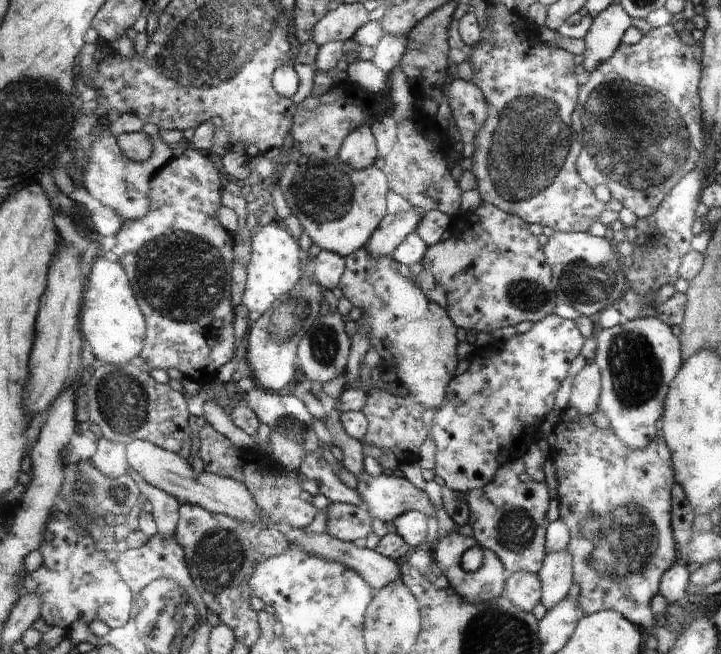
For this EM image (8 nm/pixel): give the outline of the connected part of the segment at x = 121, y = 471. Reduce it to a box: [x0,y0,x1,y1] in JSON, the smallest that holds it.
[91,440,131,476]

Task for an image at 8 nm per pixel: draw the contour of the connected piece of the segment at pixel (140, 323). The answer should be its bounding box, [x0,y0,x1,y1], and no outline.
[81,254,147,364]

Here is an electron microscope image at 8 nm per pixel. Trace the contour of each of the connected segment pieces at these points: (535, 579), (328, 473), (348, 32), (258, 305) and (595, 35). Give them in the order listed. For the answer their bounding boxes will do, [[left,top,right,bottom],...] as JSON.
[[503,572,541,614],[301,450,363,506],[313,4,373,48],[243,224,303,316],[581,2,631,78]]

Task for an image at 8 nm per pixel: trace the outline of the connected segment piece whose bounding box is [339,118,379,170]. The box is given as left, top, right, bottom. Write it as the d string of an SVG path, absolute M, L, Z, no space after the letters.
M367 118L361 128L353 130L353 132L347 136L339 160L343 160L345 164L355 166L355 168L359 168L359 170L365 170L365 168L373 166L377 154L379 154L379 152L377 152L377 140L375 140L375 136L373 136L371 122L369 122L369 118Z

